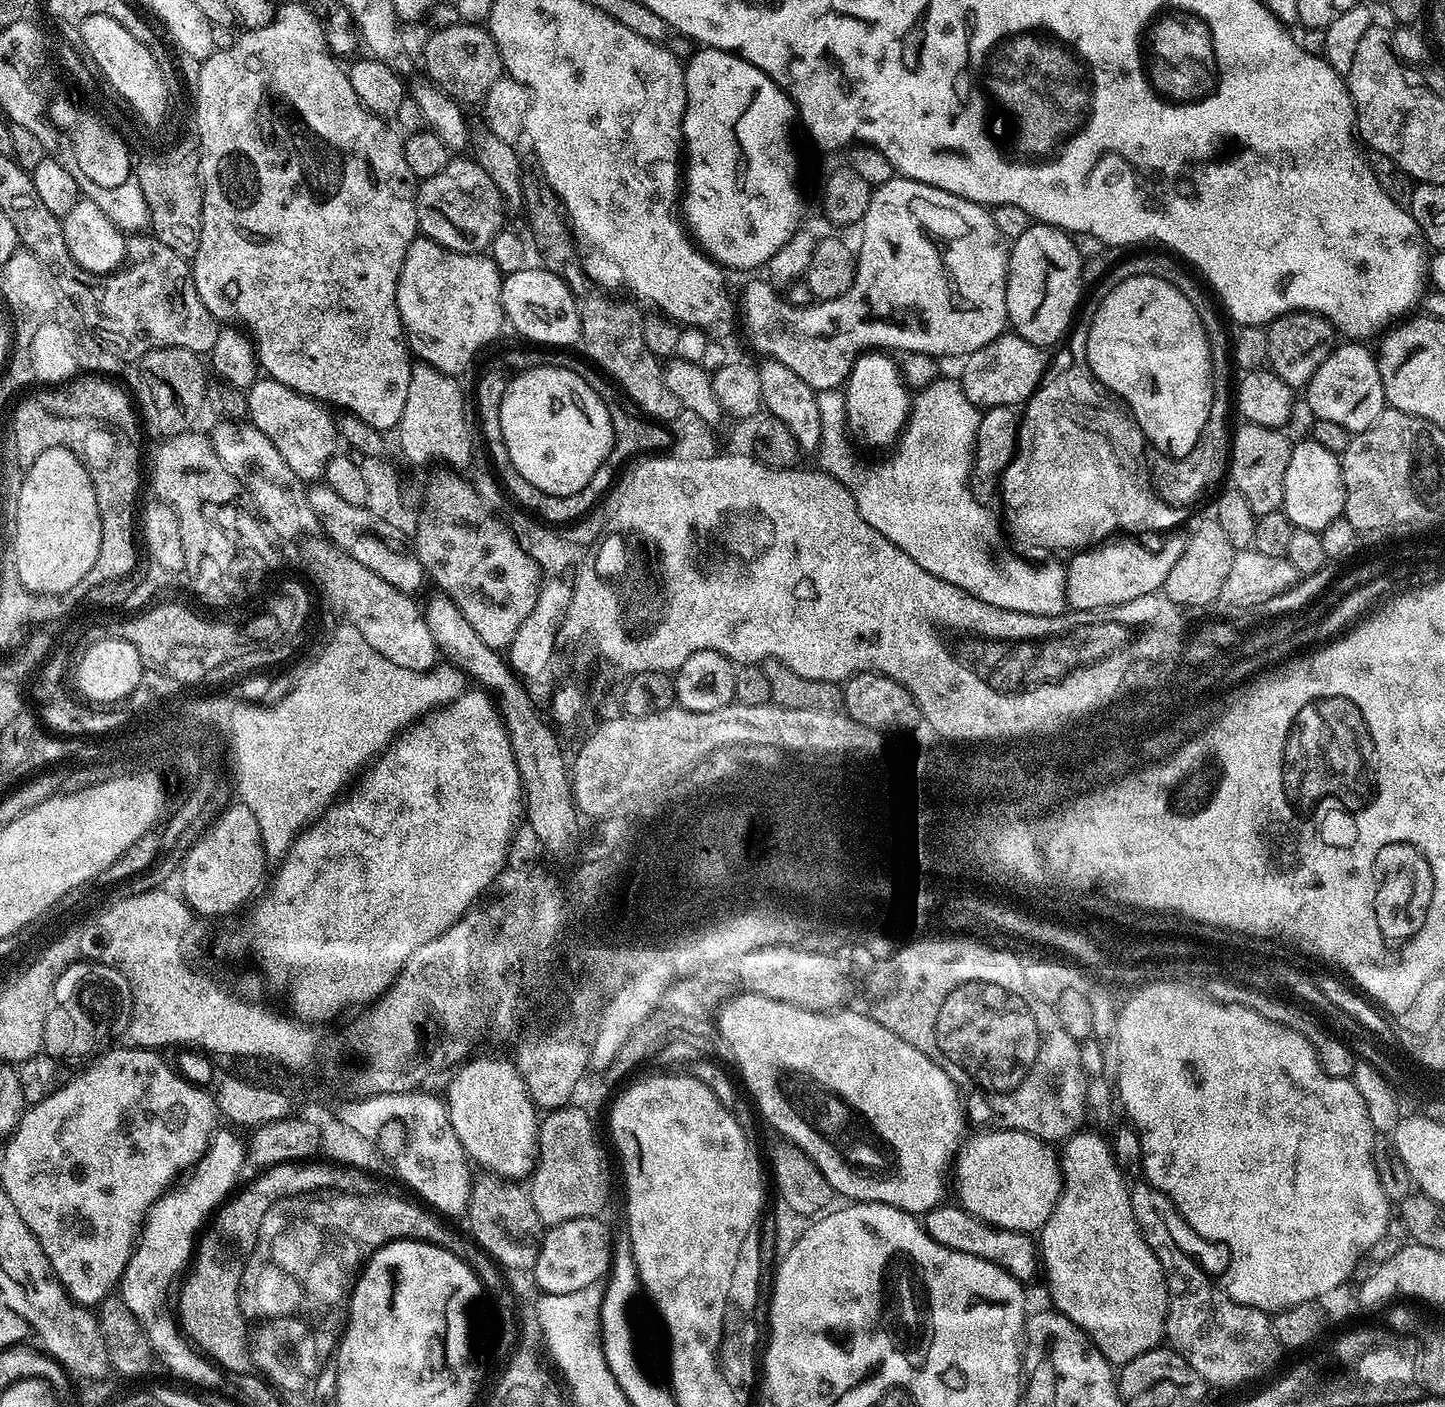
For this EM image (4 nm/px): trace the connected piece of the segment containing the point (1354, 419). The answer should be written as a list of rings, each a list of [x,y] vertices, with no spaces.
[[[1344,342],[1333,348],[1326,362],[1314,370],[1314,378],[1310,378],[1306,385],[1306,399],[1316,419],[1338,422],[1338,426],[1346,426],[1346,430],[1353,434],[1371,426],[1386,407],[1373,349],[1364,347],[1368,346],[1360,342]]]

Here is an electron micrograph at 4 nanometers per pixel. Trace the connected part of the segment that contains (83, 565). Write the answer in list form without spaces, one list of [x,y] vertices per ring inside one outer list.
[[[65,448],[42,450],[42,454],[38,454],[38,458],[34,458],[34,462],[26,470],[18,501],[15,551],[22,584],[32,592],[51,595],[58,588],[68,588],[68,583],[81,581],[90,566],[94,566],[94,558],[98,558],[98,546],[101,542],[102,522],[98,514],[98,502],[84,464]]]

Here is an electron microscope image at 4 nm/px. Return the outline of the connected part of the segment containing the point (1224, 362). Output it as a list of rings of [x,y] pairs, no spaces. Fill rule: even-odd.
[[[1148,252],[1145,256],[1132,256],[1129,260],[1124,260],[1121,264],[1114,265],[1104,277],[1099,277],[1100,292],[1110,294],[1110,290],[1114,285],[1131,276],[1153,275],[1162,278],[1166,282],[1170,282],[1175,288],[1182,290],[1182,294],[1186,294],[1186,298],[1190,298],[1190,306],[1194,306],[1194,310],[1198,310],[1198,318],[1202,318],[1202,326],[1208,335],[1208,345],[1210,346],[1210,354],[1212,355],[1212,405],[1210,406],[1210,418],[1206,422],[1204,428],[1207,432],[1212,432],[1212,444],[1230,444],[1230,427],[1228,428],[1230,384],[1228,388],[1228,375],[1234,372],[1233,365],[1230,363],[1230,336],[1229,333],[1224,333],[1224,324],[1220,321],[1221,313],[1218,311],[1213,297],[1209,295],[1207,291],[1204,293],[1203,290],[1175,264],[1177,261],[1173,259],[1171,255],[1168,256],[1159,256],[1156,252]]]

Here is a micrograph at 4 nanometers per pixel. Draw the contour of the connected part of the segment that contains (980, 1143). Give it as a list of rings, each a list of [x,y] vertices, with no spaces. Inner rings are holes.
[[[1001,1127],[1000,1132],[984,1132],[961,1147],[954,1164],[954,1184],[960,1187],[959,1207],[987,1224],[1025,1234],[1039,1233],[1050,1218],[1054,1206],[1064,1188],[1064,1178],[1060,1175],[1060,1158],[1049,1141],[1039,1140],[1025,1132],[1015,1132],[1013,1128]]]

